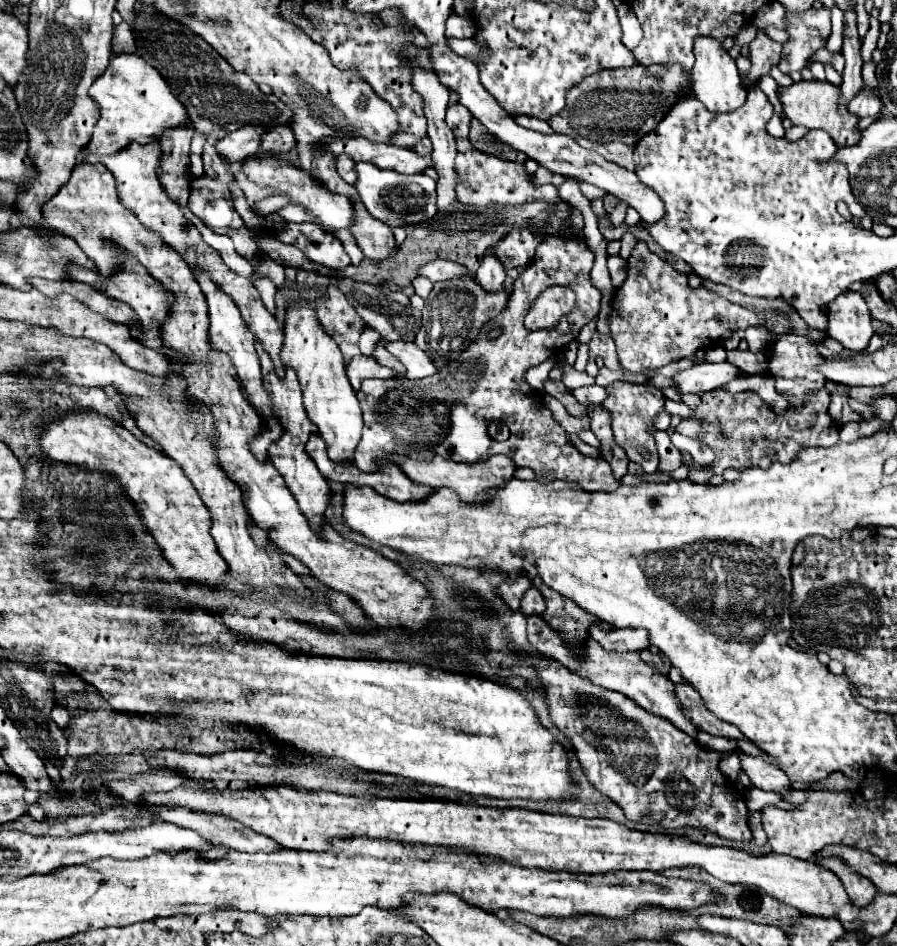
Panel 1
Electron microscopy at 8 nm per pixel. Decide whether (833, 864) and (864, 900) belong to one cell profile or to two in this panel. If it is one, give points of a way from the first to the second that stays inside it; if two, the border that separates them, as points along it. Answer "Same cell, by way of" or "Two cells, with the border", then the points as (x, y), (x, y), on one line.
Same cell, by way of (854, 880)

